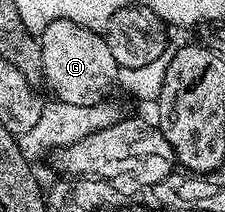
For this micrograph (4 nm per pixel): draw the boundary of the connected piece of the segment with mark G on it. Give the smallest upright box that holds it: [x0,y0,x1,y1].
[39,18,118,105]

